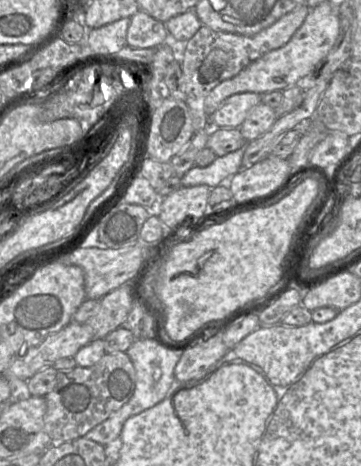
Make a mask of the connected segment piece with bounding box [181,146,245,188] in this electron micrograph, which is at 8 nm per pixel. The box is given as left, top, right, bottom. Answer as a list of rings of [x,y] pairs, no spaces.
[[[245,146],[226,155],[217,156],[212,163],[205,167],[194,165],[182,176],[181,185],[194,186],[204,184],[213,188],[222,182],[227,182],[232,175],[242,168],[244,152]]]

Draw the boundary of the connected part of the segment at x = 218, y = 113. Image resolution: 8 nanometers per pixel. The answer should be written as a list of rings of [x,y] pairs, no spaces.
[[[243,92],[226,98],[216,111],[209,116],[214,128],[239,127],[250,108],[261,102],[261,94]]]

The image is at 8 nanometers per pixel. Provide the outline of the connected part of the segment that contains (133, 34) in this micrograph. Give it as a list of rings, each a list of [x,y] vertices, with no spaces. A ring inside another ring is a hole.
[[[141,10],[130,19],[131,22],[127,31],[128,46],[151,48],[165,44],[169,35],[165,23]]]

